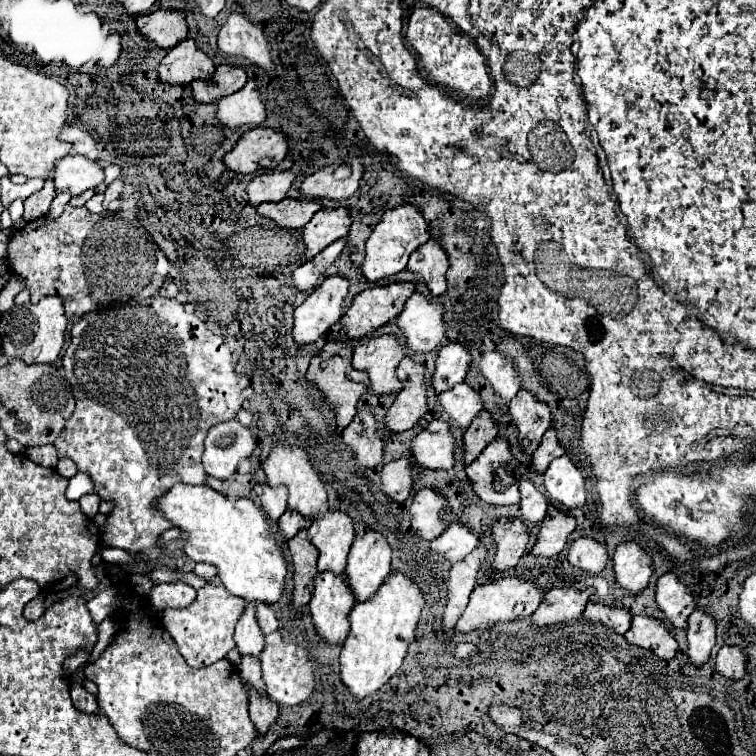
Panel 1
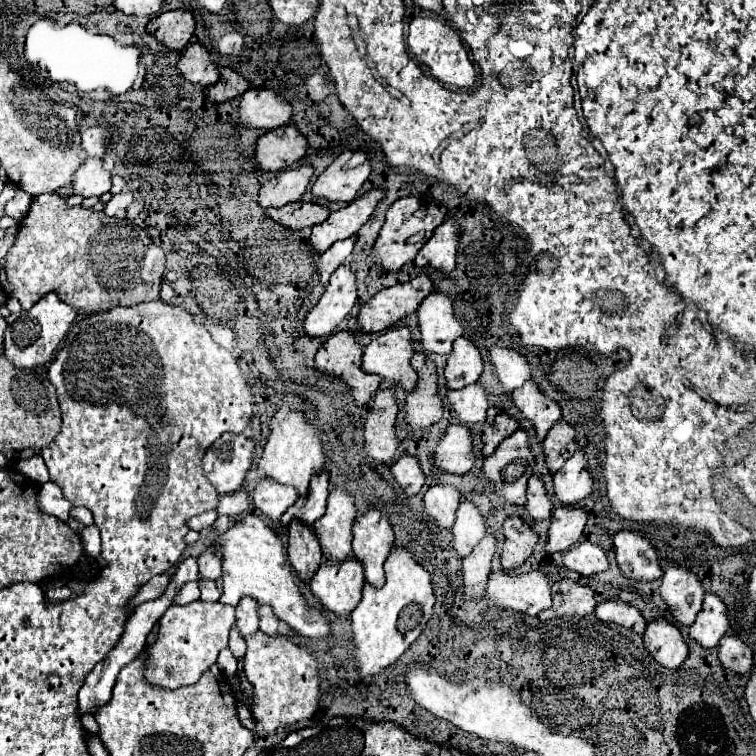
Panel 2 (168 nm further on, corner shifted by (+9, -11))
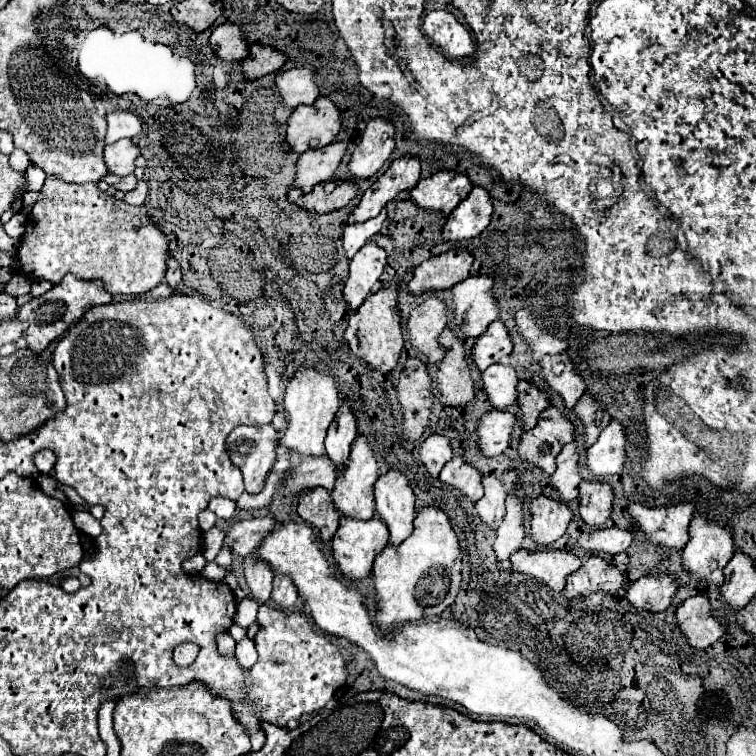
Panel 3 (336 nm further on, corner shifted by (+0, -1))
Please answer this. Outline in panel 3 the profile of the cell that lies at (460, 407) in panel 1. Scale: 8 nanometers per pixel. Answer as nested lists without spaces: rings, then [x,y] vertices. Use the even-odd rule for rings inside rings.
[[[495,363],[481,373],[481,381],[483,381],[483,391],[487,393],[487,399],[493,405],[493,409],[505,409],[515,403],[517,399],[515,387],[519,379],[513,367],[505,363]]]

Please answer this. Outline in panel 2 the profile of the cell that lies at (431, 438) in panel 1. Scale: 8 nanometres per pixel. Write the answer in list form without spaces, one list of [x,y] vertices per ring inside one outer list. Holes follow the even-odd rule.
[[[450,425],[448,433],[436,447],[436,467],[464,475],[474,467],[472,449],[472,429],[466,425]]]

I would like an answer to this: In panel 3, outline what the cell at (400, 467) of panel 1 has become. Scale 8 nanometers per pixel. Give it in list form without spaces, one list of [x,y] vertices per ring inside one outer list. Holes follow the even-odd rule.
[[[429,435],[421,449],[419,449],[419,459],[421,463],[427,467],[427,471],[431,473],[433,479],[439,477],[443,465],[453,457],[451,453],[451,445],[449,445],[449,439],[441,437],[441,435]]]

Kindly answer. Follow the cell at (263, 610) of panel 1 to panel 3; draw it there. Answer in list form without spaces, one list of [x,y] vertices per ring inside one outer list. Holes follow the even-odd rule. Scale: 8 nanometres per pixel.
[[[275,577],[273,579],[273,603],[281,609],[293,609],[297,605],[297,591],[293,581],[287,577]]]

